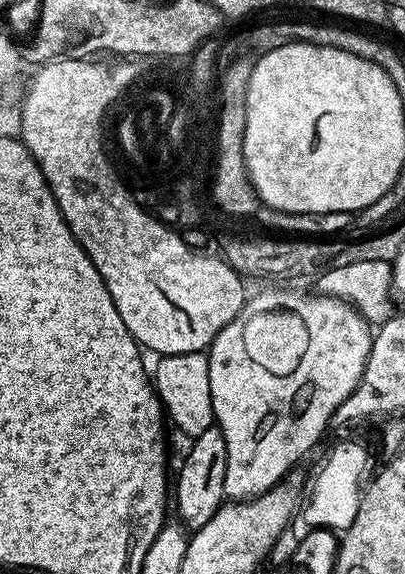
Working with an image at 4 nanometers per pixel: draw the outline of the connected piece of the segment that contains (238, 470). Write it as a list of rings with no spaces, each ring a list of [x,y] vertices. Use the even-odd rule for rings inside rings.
[[[262,289],[258,294],[247,296],[246,304],[216,335],[208,350],[210,362],[208,363],[208,383],[212,386],[212,411],[216,428],[224,435],[224,443],[228,443],[228,471],[224,474],[224,491],[227,498],[232,501],[249,501],[252,497],[260,496],[273,485],[278,484],[295,468],[294,465],[301,457],[310,453],[310,448],[322,437],[322,432],[333,422],[334,412],[352,395],[352,391],[362,382],[364,367],[368,363],[370,342],[372,340],[372,326],[353,305],[335,297],[323,297],[317,292],[301,293],[298,289]]]

